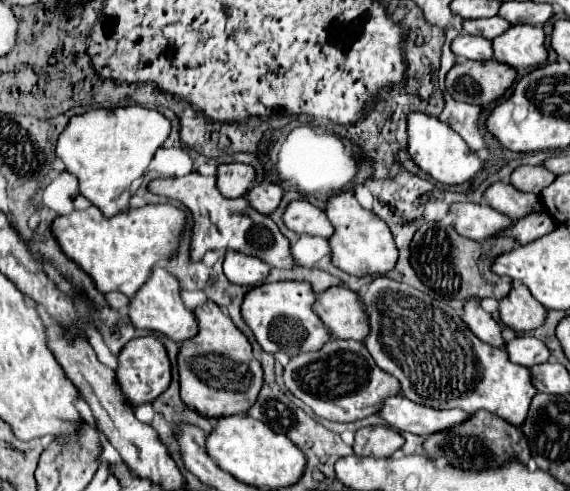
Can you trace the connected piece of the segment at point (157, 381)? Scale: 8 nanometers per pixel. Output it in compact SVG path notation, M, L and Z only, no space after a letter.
M154 336L130 340L118 356L116 378L126 398L130 398L130 404L144 404L144 402L156 400L170 386L170 380L172 380L172 368L166 354L166 346Z

